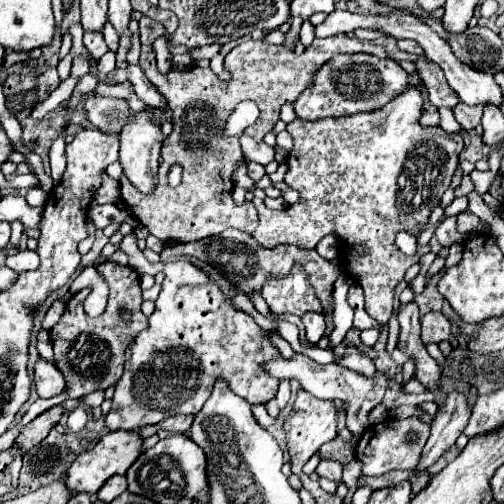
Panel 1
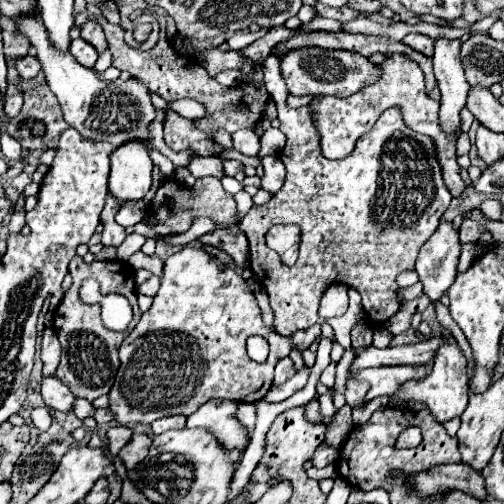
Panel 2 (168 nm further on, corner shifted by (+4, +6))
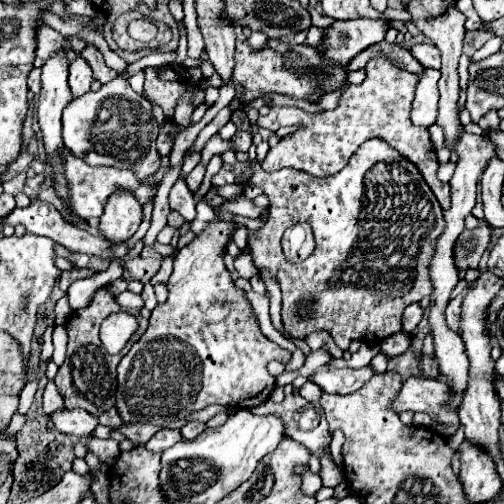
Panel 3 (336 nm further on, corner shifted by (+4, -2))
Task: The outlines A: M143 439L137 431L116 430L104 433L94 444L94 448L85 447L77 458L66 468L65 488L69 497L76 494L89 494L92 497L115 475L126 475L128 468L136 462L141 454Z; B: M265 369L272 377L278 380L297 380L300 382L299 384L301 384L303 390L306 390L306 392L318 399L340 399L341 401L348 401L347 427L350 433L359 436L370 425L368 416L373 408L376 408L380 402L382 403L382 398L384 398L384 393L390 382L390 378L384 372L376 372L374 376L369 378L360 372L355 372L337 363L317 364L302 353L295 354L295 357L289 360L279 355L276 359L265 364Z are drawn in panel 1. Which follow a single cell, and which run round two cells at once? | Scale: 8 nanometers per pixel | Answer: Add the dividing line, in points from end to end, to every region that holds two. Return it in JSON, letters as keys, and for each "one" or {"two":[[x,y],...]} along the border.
{"A":"one","B":"one"}

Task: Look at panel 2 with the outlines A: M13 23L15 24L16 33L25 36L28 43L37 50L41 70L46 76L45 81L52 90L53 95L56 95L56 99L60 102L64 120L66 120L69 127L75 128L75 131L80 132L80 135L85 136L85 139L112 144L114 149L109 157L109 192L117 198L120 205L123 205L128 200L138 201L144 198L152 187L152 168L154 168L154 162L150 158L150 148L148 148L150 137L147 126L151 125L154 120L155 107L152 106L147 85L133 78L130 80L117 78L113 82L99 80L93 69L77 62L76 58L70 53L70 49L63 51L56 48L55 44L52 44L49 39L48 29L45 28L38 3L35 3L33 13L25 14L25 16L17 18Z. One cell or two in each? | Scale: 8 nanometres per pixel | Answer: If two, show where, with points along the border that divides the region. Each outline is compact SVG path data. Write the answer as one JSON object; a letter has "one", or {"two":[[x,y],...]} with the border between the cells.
{"A":{"two":[[147,142],[140,139],[129,139],[114,148]]}}

